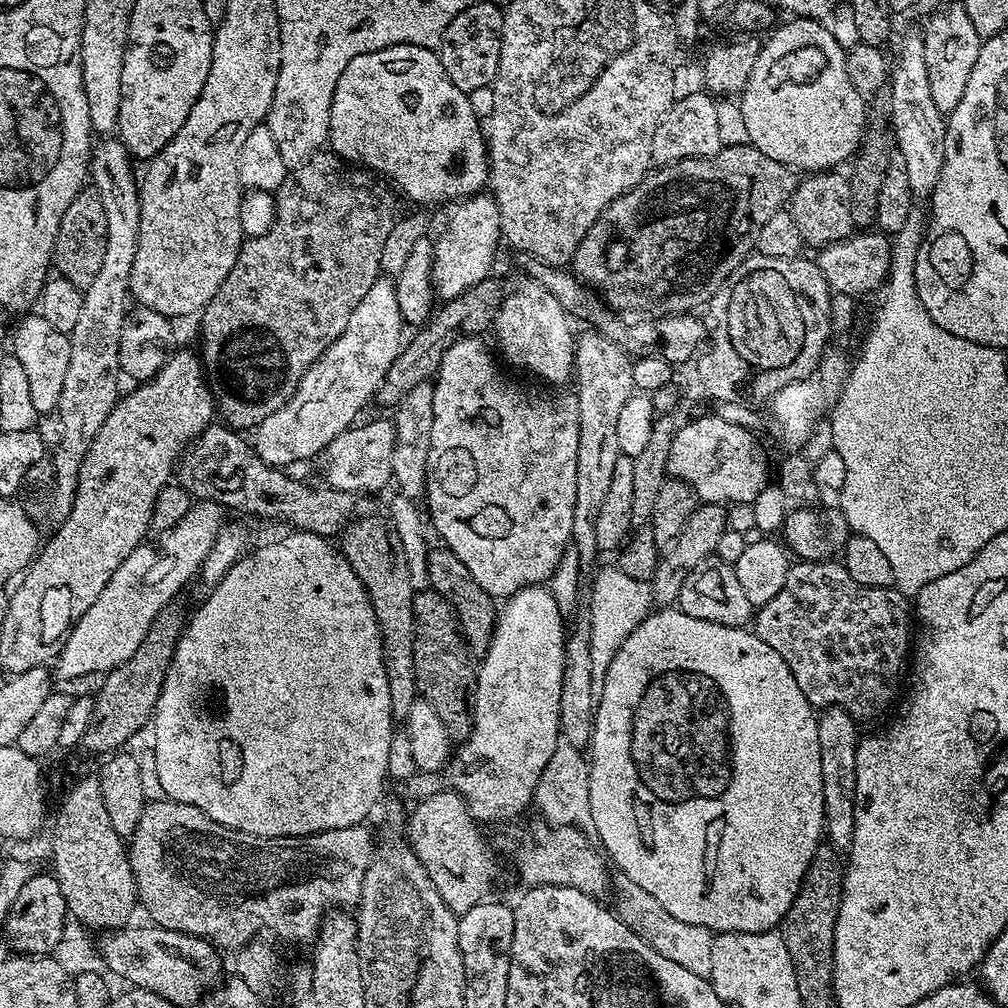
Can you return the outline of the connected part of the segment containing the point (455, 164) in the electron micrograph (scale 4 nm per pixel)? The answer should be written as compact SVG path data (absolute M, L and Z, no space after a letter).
M395 44L370 54L358 54L358 58L350 58L346 70L342 70L342 78L338 78L338 86L334 86L327 143L341 160L355 162L387 178L420 204L440 204L443 200L460 202L477 195L483 189L480 187L483 184L485 187L490 180L482 120L476 117L476 108L468 100L471 100L469 93L458 90L446 78L446 70L442 70L440 57L433 49Z

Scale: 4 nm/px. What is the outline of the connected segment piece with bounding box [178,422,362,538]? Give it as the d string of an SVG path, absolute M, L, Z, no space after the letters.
M220 422L209 424L208 429L197 436L192 441L185 455L181 456L178 465L178 482L197 501L213 500L219 504L221 509L245 508L252 516L265 516L268 520L285 520L292 524L293 529L301 532L312 532L316 536L325 538L336 538L343 533L344 529L357 519L361 511L361 493L347 492L327 486L320 486L320 489L311 488L308 484L303 484L300 480L295 480L292 476L287 476L287 471L279 467L266 463L262 457L256 453L255 447L243 440L239 431L225 426Z

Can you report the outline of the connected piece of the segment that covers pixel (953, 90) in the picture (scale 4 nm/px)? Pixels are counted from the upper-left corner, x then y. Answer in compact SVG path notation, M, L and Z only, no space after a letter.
M960 2L949 8L938 9L922 29L926 50L926 78L930 78L930 95L934 97L934 106L938 106L940 112L950 113L954 106L958 106L958 102L962 102L970 70L974 70L974 62L978 62L978 50L982 43L980 32L977 24L970 22L970 14L966 14Z

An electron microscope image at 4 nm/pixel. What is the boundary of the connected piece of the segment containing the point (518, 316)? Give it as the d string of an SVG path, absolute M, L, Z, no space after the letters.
M527 282L517 292L509 291L505 295L500 312L496 315L494 333L496 332L496 344L500 347L499 355L509 360L516 368L525 368L536 376L541 376L543 383L548 386L564 386L573 379L576 367L576 341L577 337L572 336L572 324L567 312L558 302L558 298L541 284Z

